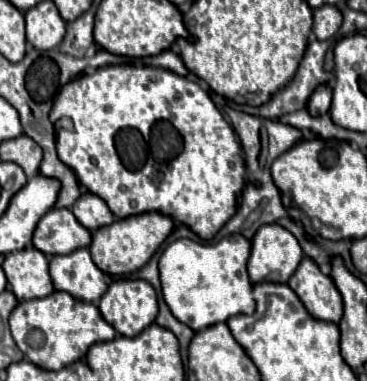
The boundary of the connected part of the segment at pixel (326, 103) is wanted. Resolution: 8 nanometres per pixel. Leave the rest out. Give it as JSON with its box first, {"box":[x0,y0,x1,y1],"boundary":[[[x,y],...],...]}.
{"box":[308,83,332,117],"boundary":[[[326,83],[318,85],[318,87],[314,89],[314,93],[310,95],[310,99],[308,99],[308,113],[310,113],[312,117],[328,113],[328,109],[330,109],[330,99],[332,99],[332,89],[330,89]]]}

